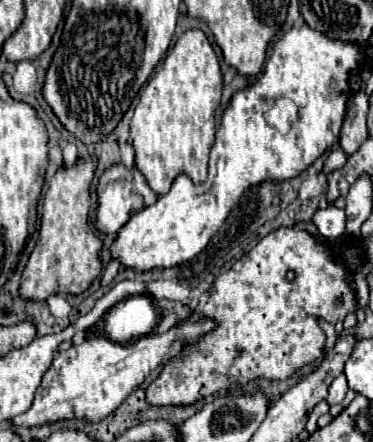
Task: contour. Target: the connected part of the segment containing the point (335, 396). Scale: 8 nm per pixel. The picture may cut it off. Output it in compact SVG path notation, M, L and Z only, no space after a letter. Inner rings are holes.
M339 375L339 377L335 377L335 381L331 383L331 387L329 387L329 395L327 395L327 403L329 405L335 405L335 403L341 403L343 399L345 399L345 393L347 393L347 379L345 379L345 375Z

